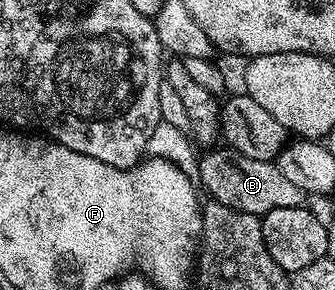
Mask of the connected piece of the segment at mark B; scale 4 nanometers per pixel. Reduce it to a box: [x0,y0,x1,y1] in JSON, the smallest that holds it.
[196,146,302,217]

